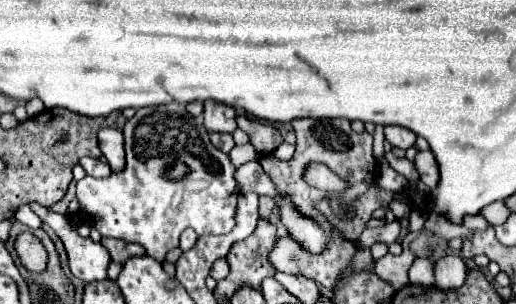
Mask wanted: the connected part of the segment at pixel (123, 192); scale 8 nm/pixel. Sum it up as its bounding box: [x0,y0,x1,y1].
[76,102,236,262]

